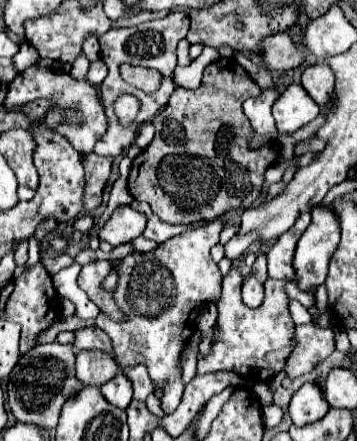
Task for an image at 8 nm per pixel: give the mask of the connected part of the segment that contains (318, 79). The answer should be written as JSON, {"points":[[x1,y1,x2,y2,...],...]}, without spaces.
{"points":[[315,63,303,71,301,85,317,105,325,105,325,101,331,99,335,75,325,63]]}

